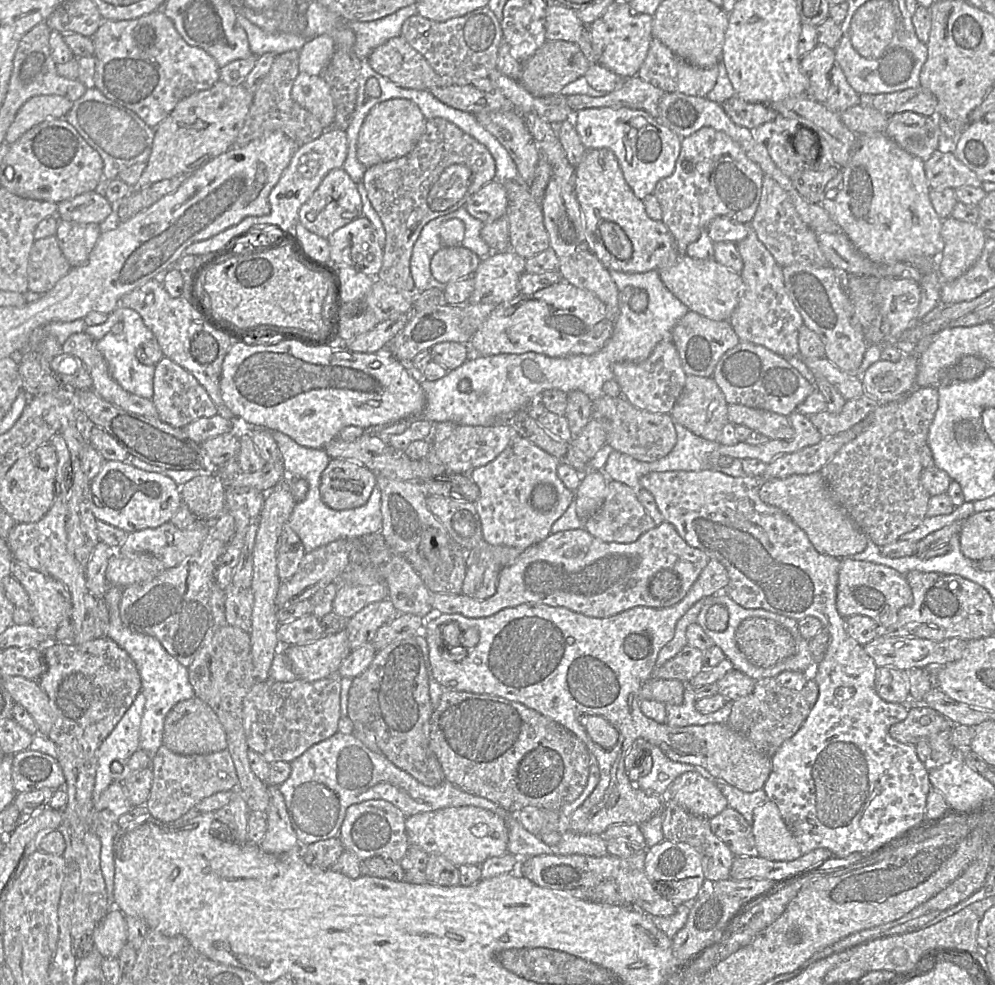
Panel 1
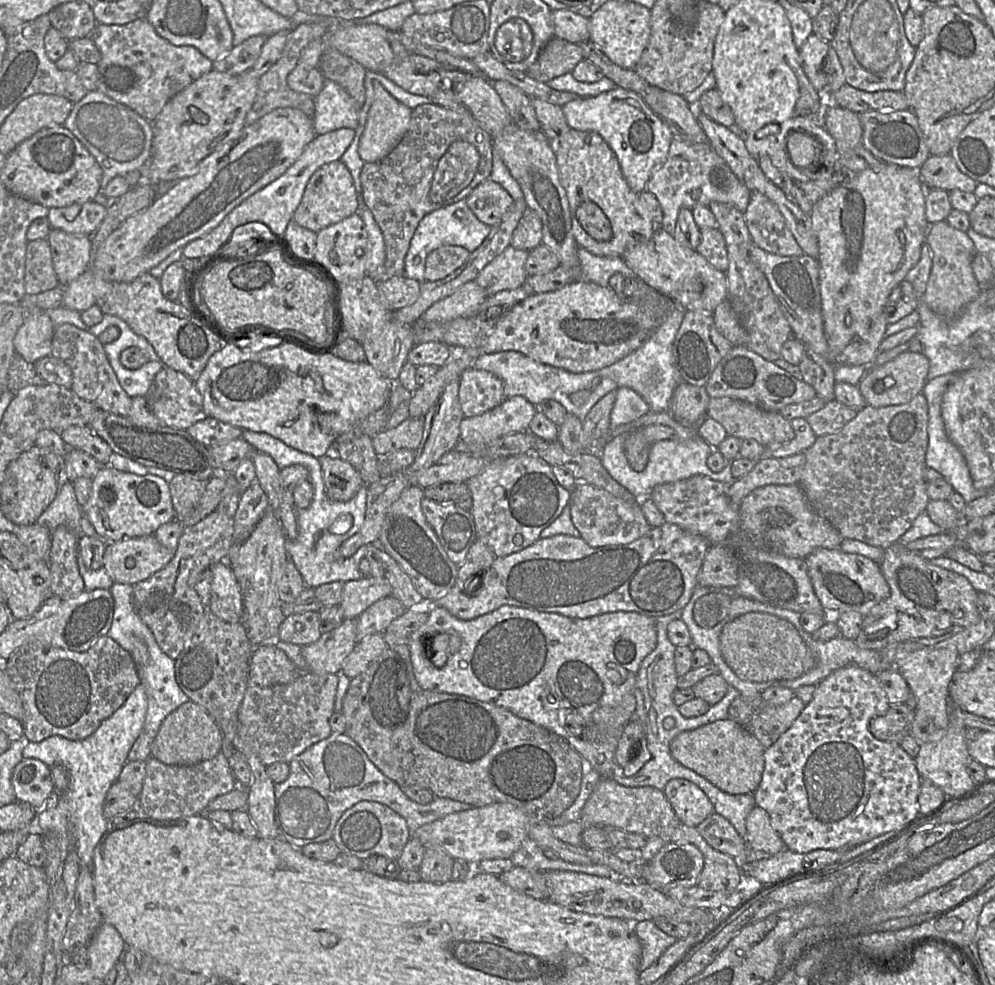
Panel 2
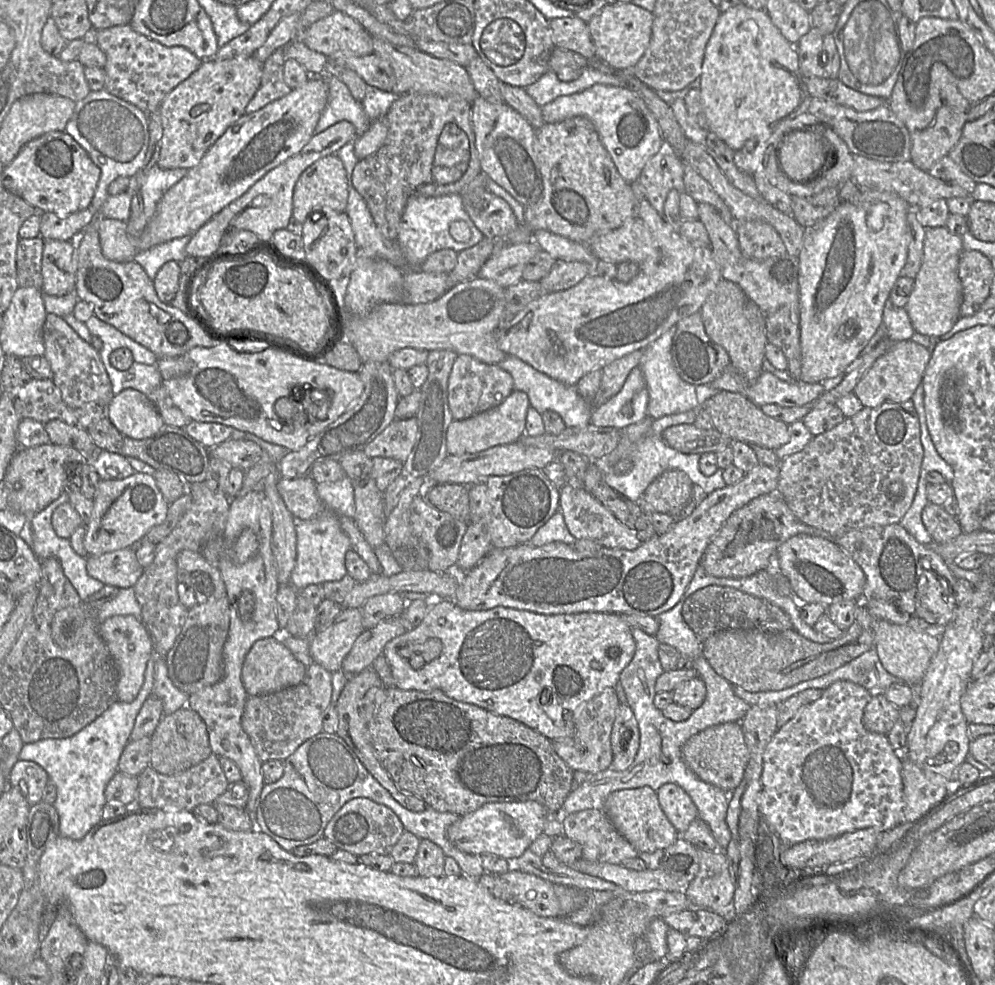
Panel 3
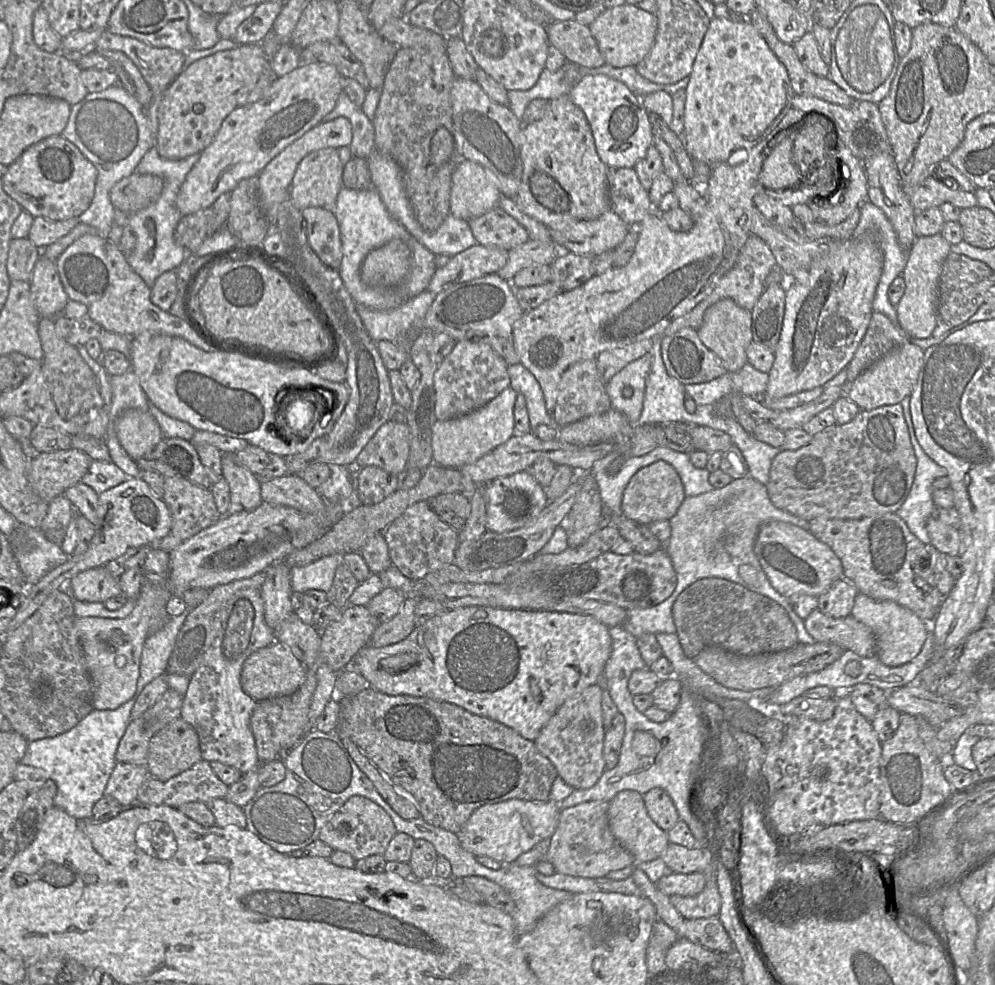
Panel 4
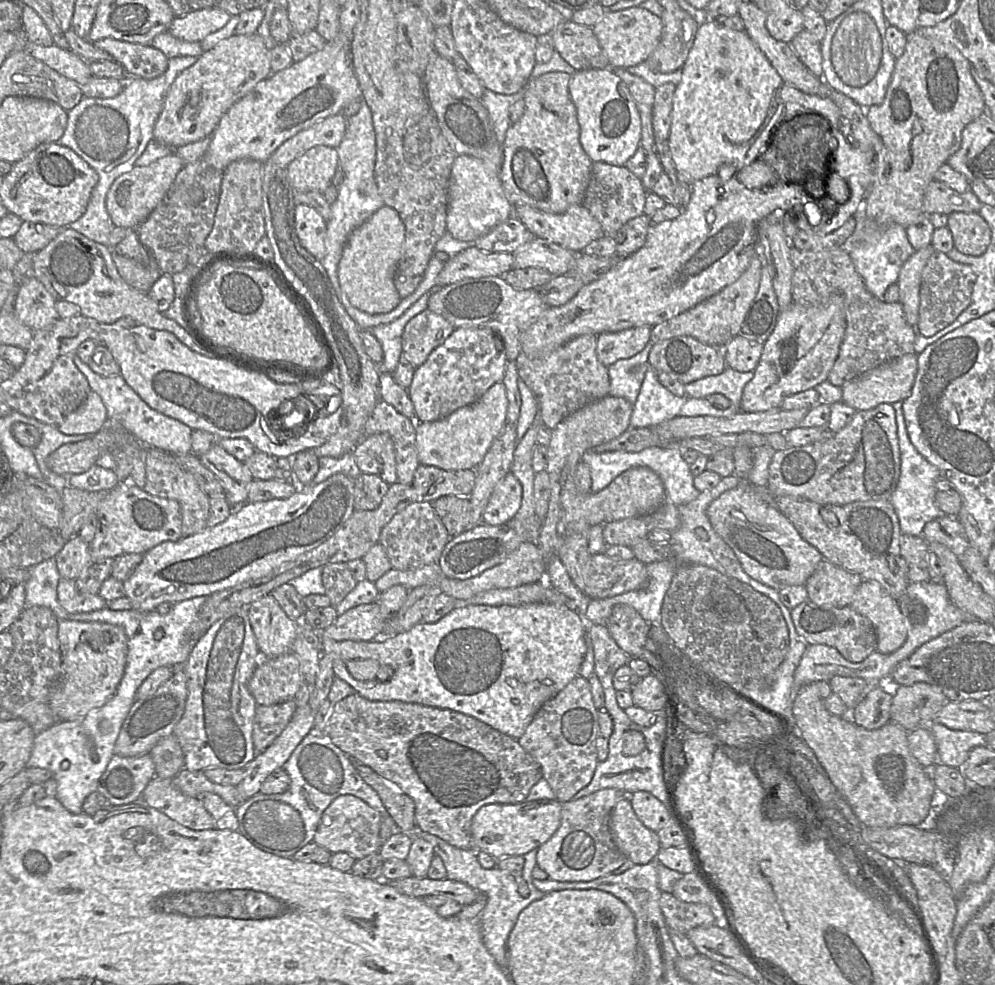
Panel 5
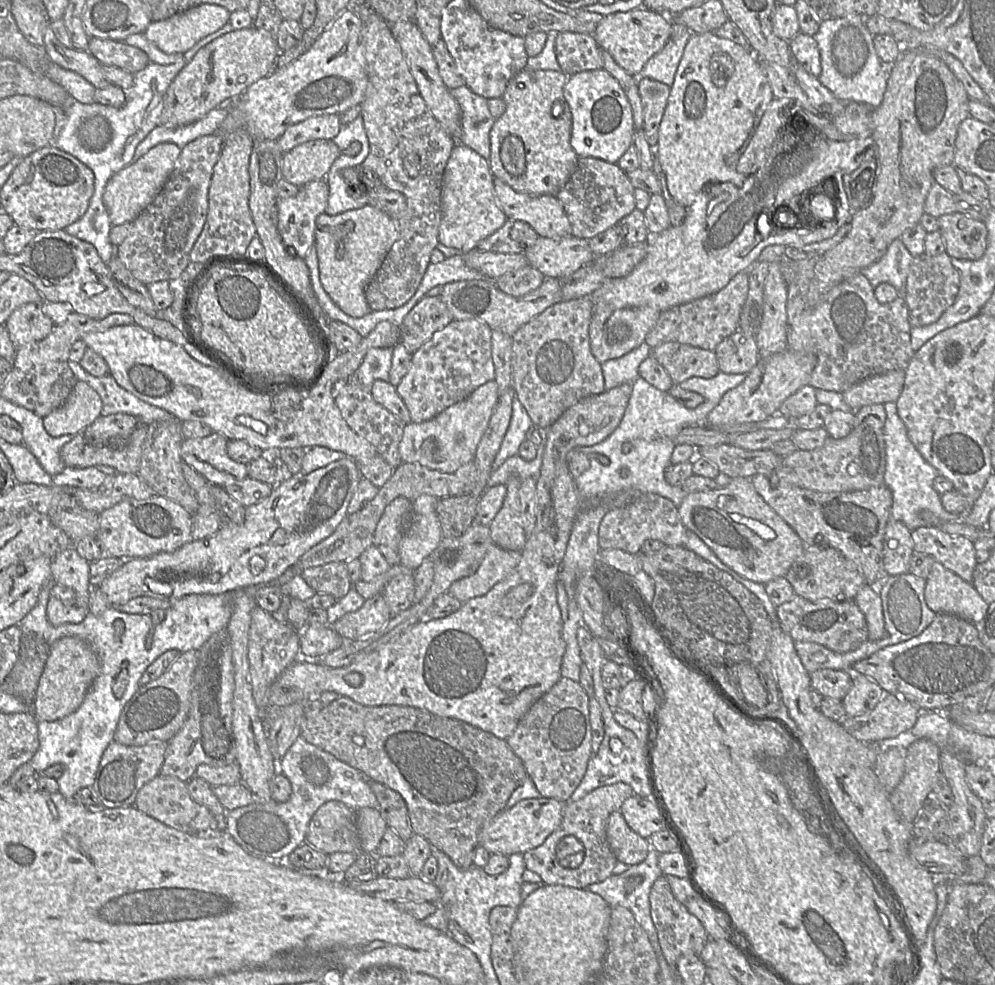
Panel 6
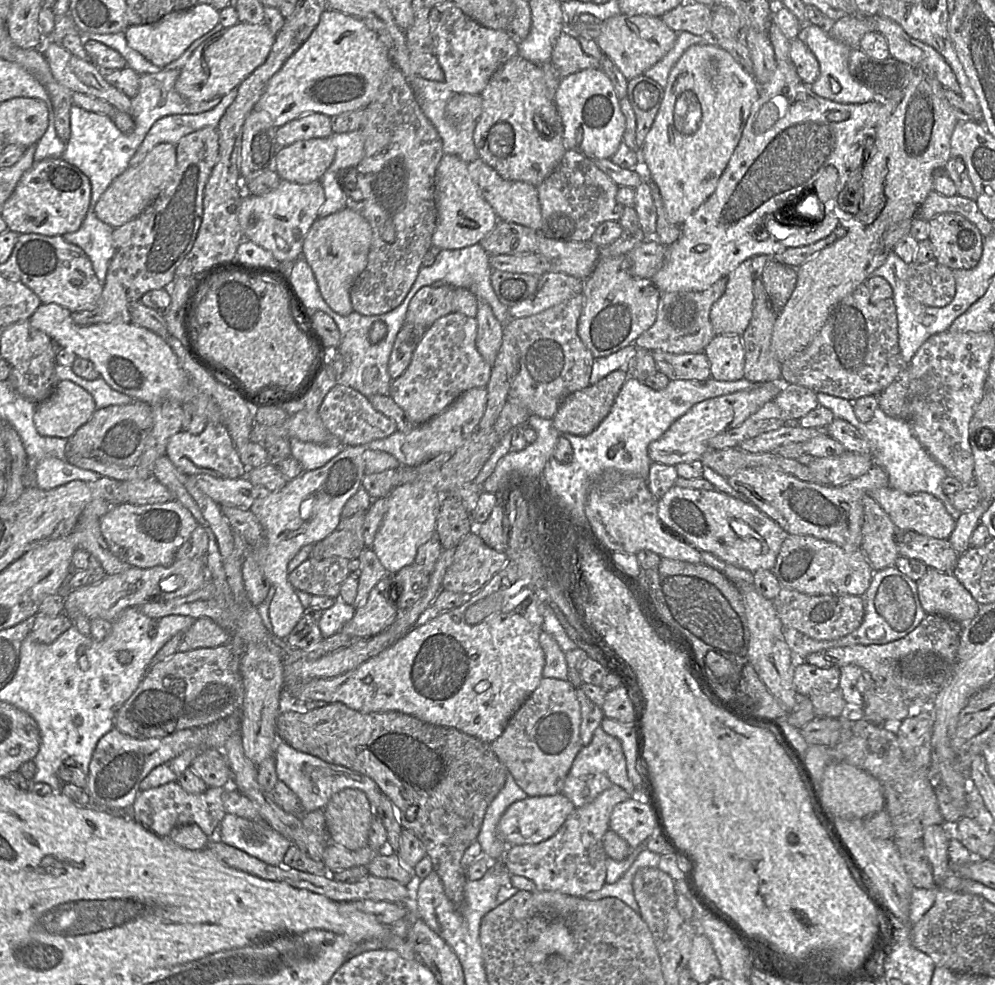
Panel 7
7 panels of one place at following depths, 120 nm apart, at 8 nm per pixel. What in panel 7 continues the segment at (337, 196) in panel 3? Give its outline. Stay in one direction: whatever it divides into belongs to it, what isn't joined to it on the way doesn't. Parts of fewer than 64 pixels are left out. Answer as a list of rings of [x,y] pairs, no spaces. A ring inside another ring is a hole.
[[[331,136],[298,141],[279,149],[275,171],[282,180],[308,184],[322,178],[335,155]]]

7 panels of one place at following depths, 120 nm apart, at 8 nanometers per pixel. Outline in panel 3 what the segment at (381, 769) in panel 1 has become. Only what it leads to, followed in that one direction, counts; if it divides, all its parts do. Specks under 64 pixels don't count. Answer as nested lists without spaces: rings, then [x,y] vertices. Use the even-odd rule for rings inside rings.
[[[320,732],[302,743],[283,762],[283,776],[275,783],[264,784],[255,812],[256,829],[270,836],[282,849],[291,852],[297,847],[316,842],[323,837],[327,824],[345,803],[354,798],[368,798],[392,810],[407,832],[438,845],[446,856],[455,859],[462,875],[478,879],[486,873],[480,856],[459,850],[447,837],[448,827],[460,816],[437,812],[432,808],[412,812],[401,806],[336,733]]]

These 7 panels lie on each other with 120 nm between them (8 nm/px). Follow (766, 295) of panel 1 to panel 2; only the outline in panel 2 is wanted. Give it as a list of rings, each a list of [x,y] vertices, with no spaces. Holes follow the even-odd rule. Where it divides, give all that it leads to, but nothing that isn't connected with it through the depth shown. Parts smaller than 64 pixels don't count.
[[[711,202],[708,207],[718,222],[718,230],[725,239],[729,258],[729,267],[725,272],[728,299],[749,335],[747,347],[768,361],[773,362],[780,359],[782,346],[793,337],[793,331],[766,276],[750,258],[750,248],[755,244],[749,233],[744,213],[732,205],[721,202]]]

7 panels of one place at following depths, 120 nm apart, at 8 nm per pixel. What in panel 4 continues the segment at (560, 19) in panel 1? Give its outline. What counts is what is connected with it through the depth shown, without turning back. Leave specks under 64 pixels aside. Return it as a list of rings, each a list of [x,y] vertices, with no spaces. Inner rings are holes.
[[[576,20],[552,21],[547,26],[547,35],[549,44],[556,47],[570,63],[586,68],[606,63],[587,25]]]

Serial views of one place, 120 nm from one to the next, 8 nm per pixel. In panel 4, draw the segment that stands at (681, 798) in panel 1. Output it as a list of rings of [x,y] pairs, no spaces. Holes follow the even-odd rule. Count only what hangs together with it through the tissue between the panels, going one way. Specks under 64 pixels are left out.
[[[653,788],[643,794],[643,801],[649,817],[659,828],[668,831],[680,820],[678,811],[665,790]]]

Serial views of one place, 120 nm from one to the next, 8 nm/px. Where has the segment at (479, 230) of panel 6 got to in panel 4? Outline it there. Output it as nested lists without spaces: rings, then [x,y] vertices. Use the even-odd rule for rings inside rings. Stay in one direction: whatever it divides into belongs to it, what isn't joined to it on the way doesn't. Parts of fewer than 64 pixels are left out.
[[[464,159],[452,175],[450,213],[470,221],[498,207],[502,197],[496,183],[480,164]]]

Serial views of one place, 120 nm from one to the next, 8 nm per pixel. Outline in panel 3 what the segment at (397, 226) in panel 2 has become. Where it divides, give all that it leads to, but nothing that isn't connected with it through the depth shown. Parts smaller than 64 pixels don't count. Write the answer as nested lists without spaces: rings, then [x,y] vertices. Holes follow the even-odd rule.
[[[405,93],[393,102],[384,118],[388,124],[384,144],[376,153],[357,162],[351,183],[365,200],[382,236],[390,242],[396,242],[400,221],[411,196],[436,197],[460,194],[481,174],[481,165],[471,123],[471,104],[460,97]]]

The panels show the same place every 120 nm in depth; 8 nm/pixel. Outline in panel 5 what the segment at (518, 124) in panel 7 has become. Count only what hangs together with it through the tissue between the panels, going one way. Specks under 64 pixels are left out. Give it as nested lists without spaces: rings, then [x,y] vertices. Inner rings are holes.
[[[566,72],[545,73],[531,78],[523,88],[524,112],[505,134],[502,143],[503,162],[499,169],[505,195],[512,205],[528,205],[547,213],[559,214],[571,206],[580,205],[584,198],[594,162],[580,143],[577,109],[569,93],[571,77]]]

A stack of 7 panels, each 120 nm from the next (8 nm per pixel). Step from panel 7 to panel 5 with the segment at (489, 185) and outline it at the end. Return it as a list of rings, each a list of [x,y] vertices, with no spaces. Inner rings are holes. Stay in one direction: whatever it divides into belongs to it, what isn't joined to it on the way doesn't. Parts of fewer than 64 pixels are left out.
[[[581,204],[571,206],[563,213],[553,214],[535,209],[528,205],[513,205],[513,215],[516,216],[535,237],[554,242],[574,253],[583,253],[590,246],[605,236],[600,223]]]

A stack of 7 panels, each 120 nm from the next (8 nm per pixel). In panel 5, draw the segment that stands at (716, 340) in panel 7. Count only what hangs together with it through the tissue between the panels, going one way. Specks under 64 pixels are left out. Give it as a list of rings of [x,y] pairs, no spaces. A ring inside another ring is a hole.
[[[738,334],[723,347],[727,367],[739,372],[754,371],[763,353],[763,344]]]

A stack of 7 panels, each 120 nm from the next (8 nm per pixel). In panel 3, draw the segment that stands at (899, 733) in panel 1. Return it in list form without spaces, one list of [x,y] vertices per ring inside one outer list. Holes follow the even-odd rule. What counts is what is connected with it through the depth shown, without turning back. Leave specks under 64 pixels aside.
[[[882,691],[872,692],[863,711],[863,725],[870,732],[887,735],[900,719],[900,710],[889,702]]]

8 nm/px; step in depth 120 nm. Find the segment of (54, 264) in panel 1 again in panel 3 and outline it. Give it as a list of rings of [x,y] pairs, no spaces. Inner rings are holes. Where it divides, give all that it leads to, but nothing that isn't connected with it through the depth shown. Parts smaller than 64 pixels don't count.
[[[40,236],[19,240],[16,251],[16,271],[19,287],[34,287],[41,290],[44,245],[45,240]]]

